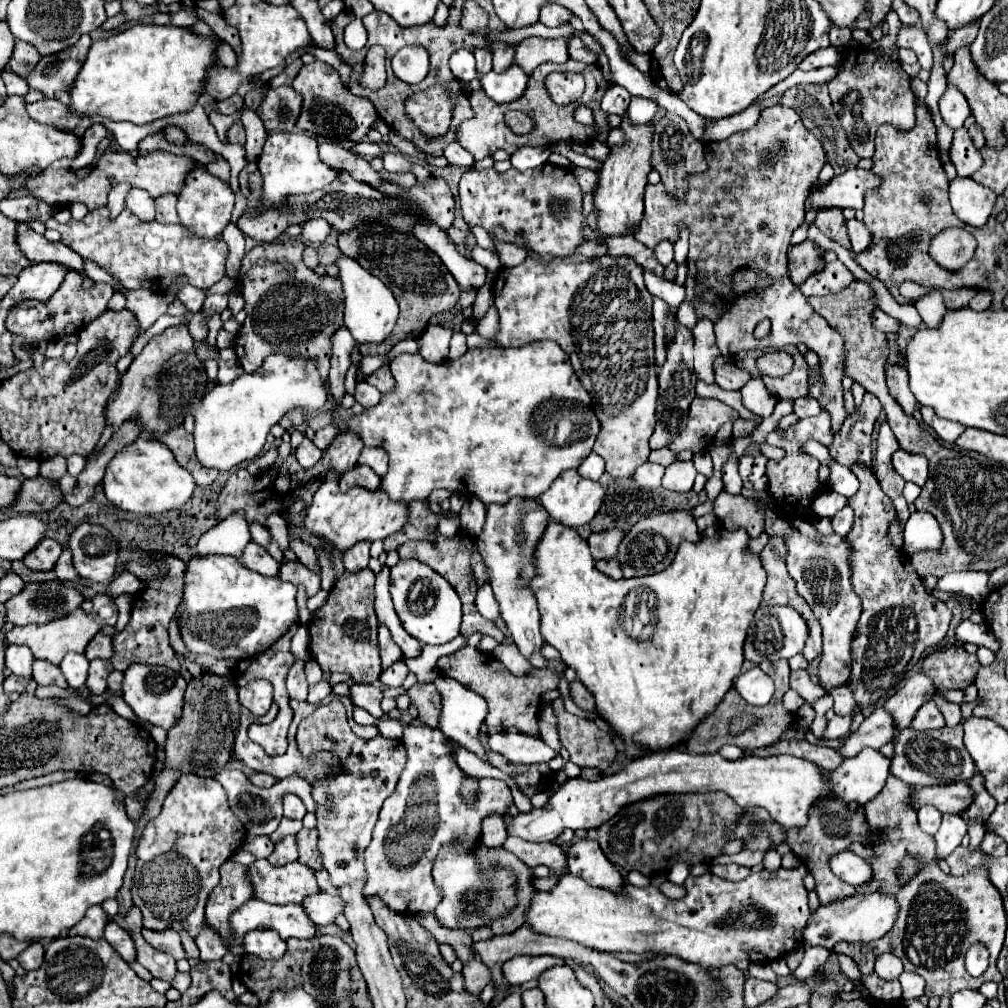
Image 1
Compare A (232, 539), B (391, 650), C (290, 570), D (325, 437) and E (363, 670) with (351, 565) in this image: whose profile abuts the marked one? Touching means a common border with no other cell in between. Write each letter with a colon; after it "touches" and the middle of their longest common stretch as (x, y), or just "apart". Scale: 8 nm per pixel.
A: apart
B: apart
C: apart
D: apart
E: touches (356, 571)

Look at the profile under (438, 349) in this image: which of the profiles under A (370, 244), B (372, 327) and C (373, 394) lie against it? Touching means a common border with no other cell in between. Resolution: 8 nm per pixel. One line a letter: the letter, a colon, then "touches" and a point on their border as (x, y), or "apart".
A: touches (423, 331)
B: apart
C: apart

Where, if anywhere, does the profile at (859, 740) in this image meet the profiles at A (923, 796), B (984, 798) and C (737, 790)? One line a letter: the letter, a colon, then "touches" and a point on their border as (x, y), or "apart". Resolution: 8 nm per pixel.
A: apart
B: apart
C: touches (861, 750)

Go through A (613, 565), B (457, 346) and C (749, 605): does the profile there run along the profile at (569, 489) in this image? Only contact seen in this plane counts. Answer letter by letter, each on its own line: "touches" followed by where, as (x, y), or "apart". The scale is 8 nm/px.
A: apart
B: apart
C: touches (563, 524)

